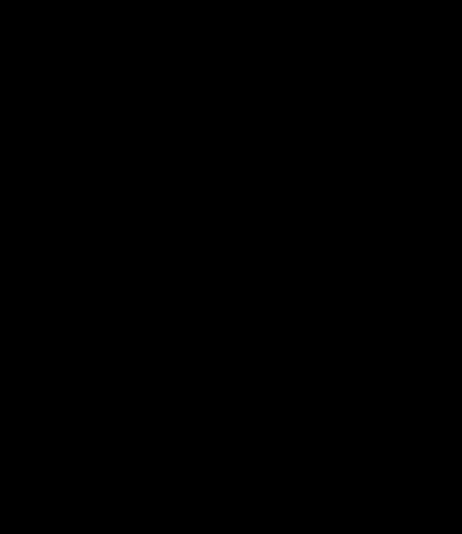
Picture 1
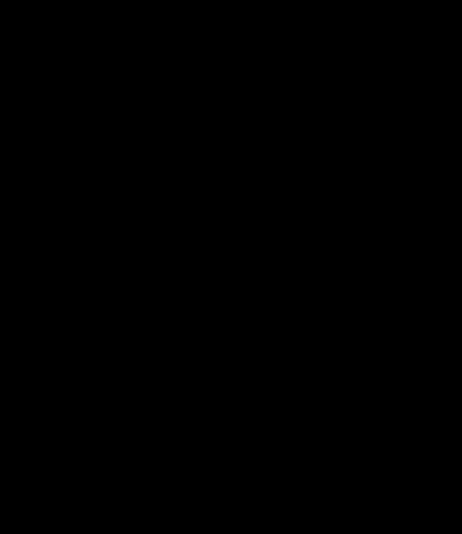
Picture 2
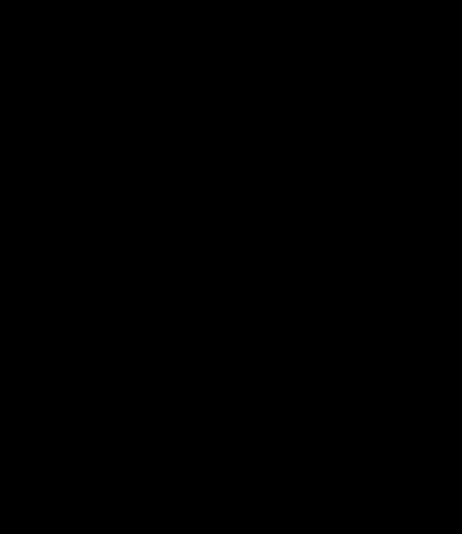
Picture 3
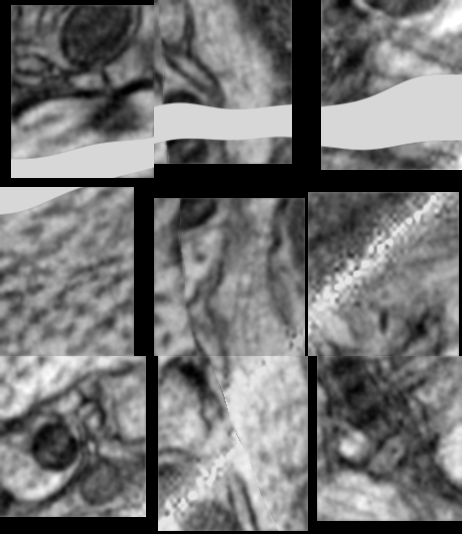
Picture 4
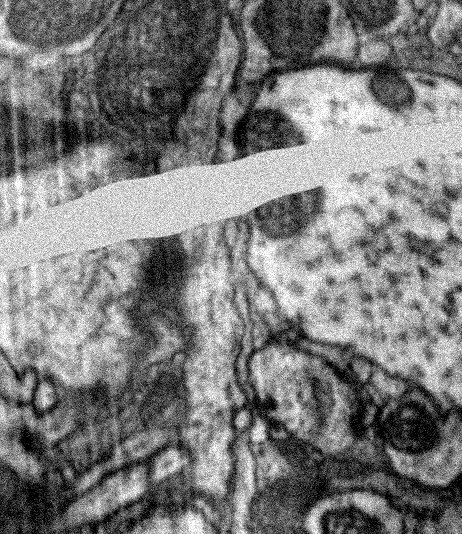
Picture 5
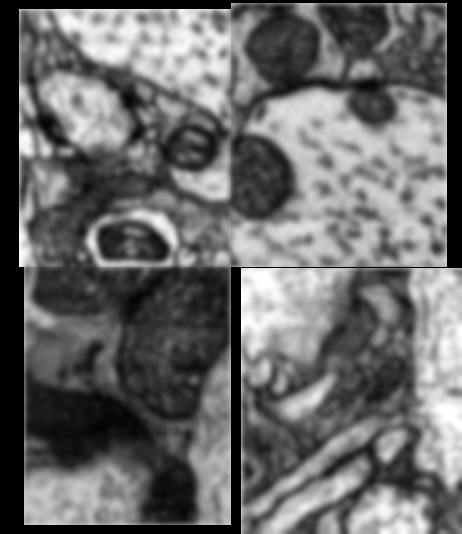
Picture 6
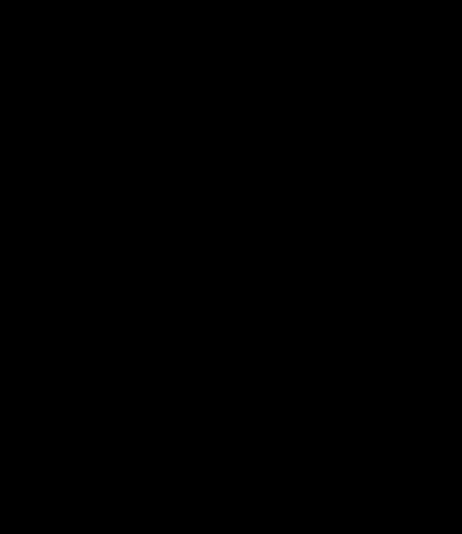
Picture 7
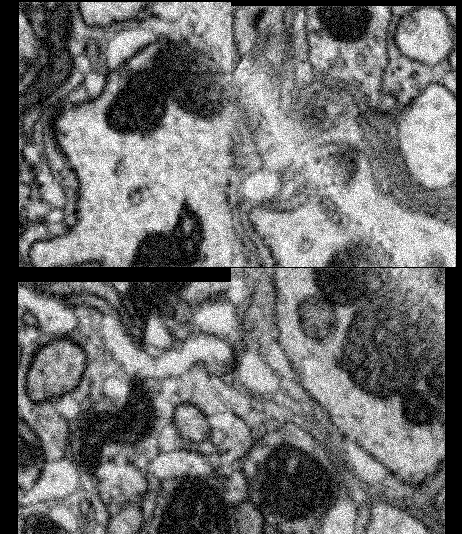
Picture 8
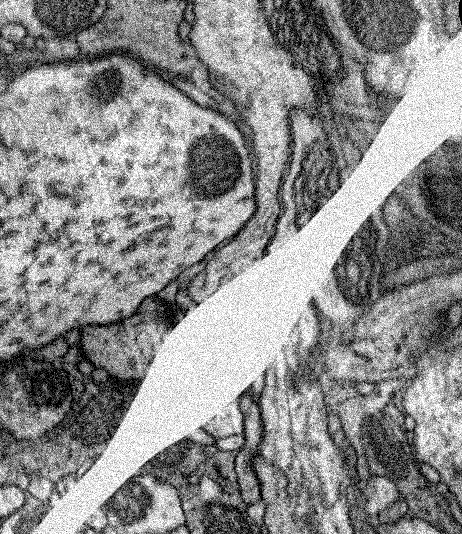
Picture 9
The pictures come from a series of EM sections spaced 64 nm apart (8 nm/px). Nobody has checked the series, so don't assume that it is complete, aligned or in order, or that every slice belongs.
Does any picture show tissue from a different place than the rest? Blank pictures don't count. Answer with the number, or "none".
8

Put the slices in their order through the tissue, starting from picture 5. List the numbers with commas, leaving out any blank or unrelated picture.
5, 6, 4, 9

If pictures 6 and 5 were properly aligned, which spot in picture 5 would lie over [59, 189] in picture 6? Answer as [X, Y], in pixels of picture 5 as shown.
[279, 471]

